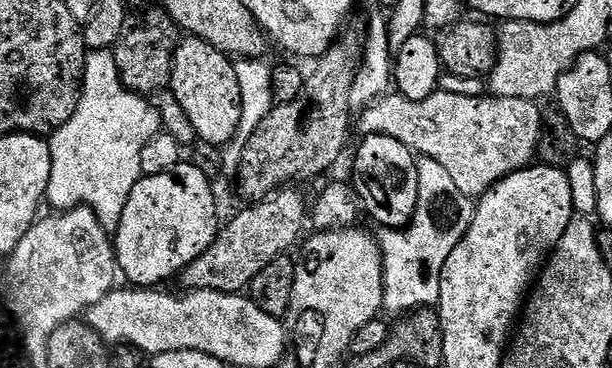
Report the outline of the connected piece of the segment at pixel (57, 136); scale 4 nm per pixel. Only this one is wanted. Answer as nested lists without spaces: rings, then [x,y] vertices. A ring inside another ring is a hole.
[[[88,73],[83,75],[75,112],[58,129],[52,131],[48,142],[46,202],[47,205],[49,202],[53,206],[51,208],[53,211],[63,212],[80,207],[96,211],[123,205],[134,184],[140,181],[143,175],[141,168],[143,147],[163,129],[161,114],[149,102],[149,99],[125,90],[117,79],[97,78],[96,75]]]

